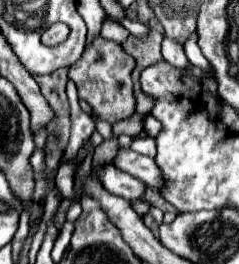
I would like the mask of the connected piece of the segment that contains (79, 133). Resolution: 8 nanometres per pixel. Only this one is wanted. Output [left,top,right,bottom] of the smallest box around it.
[67,82,93,154]

